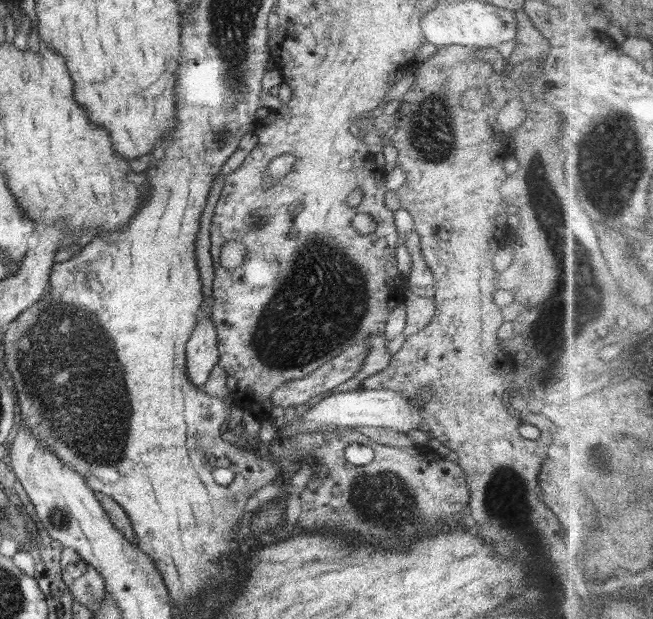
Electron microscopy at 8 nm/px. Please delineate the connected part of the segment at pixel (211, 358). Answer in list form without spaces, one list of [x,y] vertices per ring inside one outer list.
[[[202,300],[196,329],[192,331],[185,348],[187,377],[198,388],[203,388],[211,370],[219,361],[216,327],[212,325],[211,314],[206,315],[201,311],[205,306],[205,300]]]

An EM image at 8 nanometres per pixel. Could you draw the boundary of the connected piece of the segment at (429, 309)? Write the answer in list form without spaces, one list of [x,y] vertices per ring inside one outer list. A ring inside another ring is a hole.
[[[409,288],[405,292],[406,322],[402,332],[405,339],[422,331],[436,313],[436,301],[431,294],[424,297],[416,296]]]

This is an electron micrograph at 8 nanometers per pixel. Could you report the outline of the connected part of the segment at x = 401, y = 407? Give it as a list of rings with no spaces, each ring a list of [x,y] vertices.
[[[357,388],[348,392],[331,394],[330,398],[324,398],[314,408],[310,408],[299,418],[299,424],[307,432],[325,431],[327,426],[338,426],[353,430],[356,426],[374,426],[374,428],[392,428],[396,432],[414,430],[424,422],[424,408],[414,407],[409,399],[402,398],[401,394],[393,390],[372,390]]]

